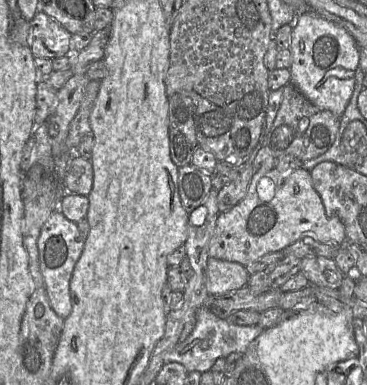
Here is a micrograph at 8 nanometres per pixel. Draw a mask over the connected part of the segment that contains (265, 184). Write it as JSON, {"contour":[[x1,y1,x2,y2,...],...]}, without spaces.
{"contour":[[274,168,255,172,246,197,231,210,219,214,208,253,211,258,246,266,266,254,283,251,304,237,341,246,347,241,340,219,327,216,321,197,313,187,311,173,302,168,284,172]]}

